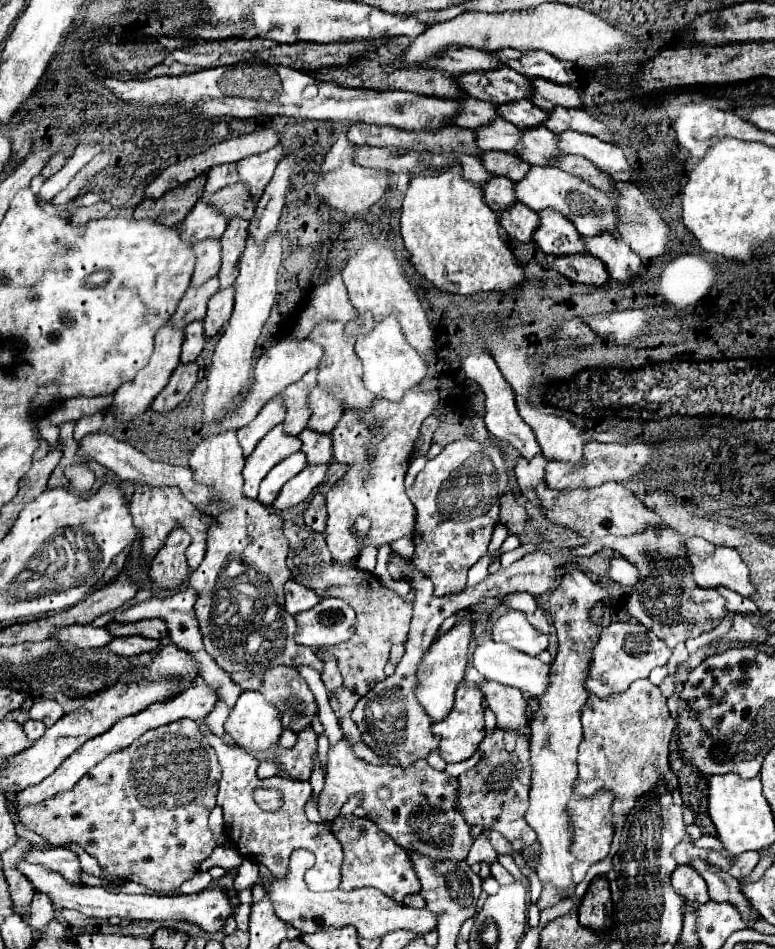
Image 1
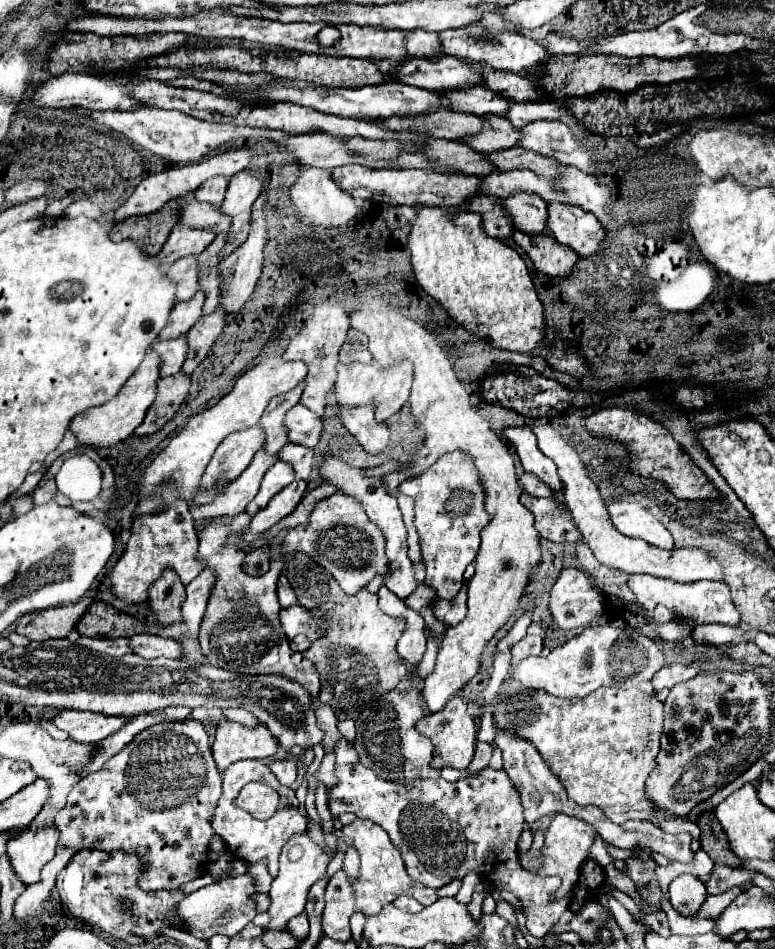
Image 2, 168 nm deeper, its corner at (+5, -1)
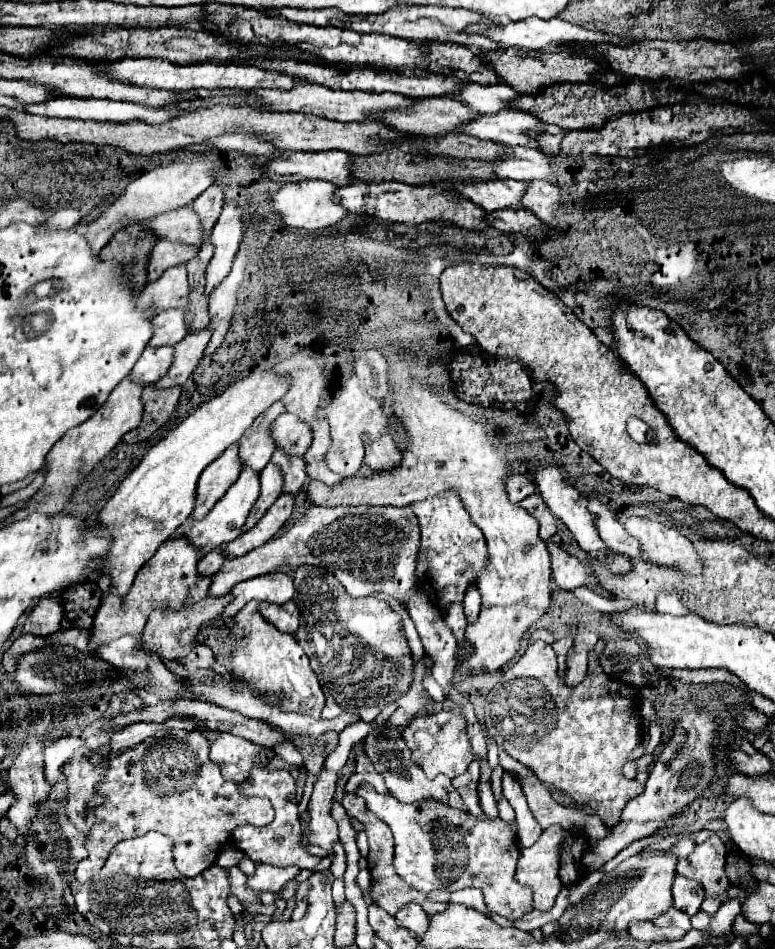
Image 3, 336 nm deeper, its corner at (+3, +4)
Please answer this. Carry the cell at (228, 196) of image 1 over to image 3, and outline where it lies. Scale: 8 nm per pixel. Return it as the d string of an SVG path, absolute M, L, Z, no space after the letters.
M190 206L164 212L156 218L152 218L146 228L154 232L156 238L168 238L172 242L182 244L200 244L202 242L202 226L198 222L198 216L190 210Z

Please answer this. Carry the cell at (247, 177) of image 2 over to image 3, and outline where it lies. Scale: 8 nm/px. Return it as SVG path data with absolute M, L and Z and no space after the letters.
M226 204L212 230L210 242L214 244L214 256L206 270L206 290L204 290L206 296L228 276L232 268L232 260L242 242L240 212L242 212L240 208Z

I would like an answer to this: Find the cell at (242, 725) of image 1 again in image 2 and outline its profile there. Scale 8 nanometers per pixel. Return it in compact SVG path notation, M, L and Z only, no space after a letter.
M222 719L222 723L216 727L216 739L212 743L212 755L218 771L224 771L224 767L240 759L272 757L276 749L278 739L272 737L264 723L258 723L256 727L244 727L228 719Z

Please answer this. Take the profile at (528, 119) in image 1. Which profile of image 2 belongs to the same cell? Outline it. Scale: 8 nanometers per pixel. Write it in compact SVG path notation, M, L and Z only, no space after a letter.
M468 91L468 95L452 95L456 99L456 111L468 111L476 115L506 117L510 101L494 91Z

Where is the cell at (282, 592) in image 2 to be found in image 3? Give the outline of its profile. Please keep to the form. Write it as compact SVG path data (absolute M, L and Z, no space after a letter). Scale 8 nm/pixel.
M276 572L276 574L264 574L252 580L244 580L236 584L230 594L234 596L232 602L222 610L220 618L230 620L242 606L246 606L250 600L266 600L272 604L284 604L294 596L294 586L288 574Z

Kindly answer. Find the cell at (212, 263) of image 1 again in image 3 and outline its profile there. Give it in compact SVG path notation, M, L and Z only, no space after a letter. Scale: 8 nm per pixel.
M174 266L166 270L156 282L148 282L142 294L138 296L140 310L170 310L186 308L188 302L188 274L186 266Z

